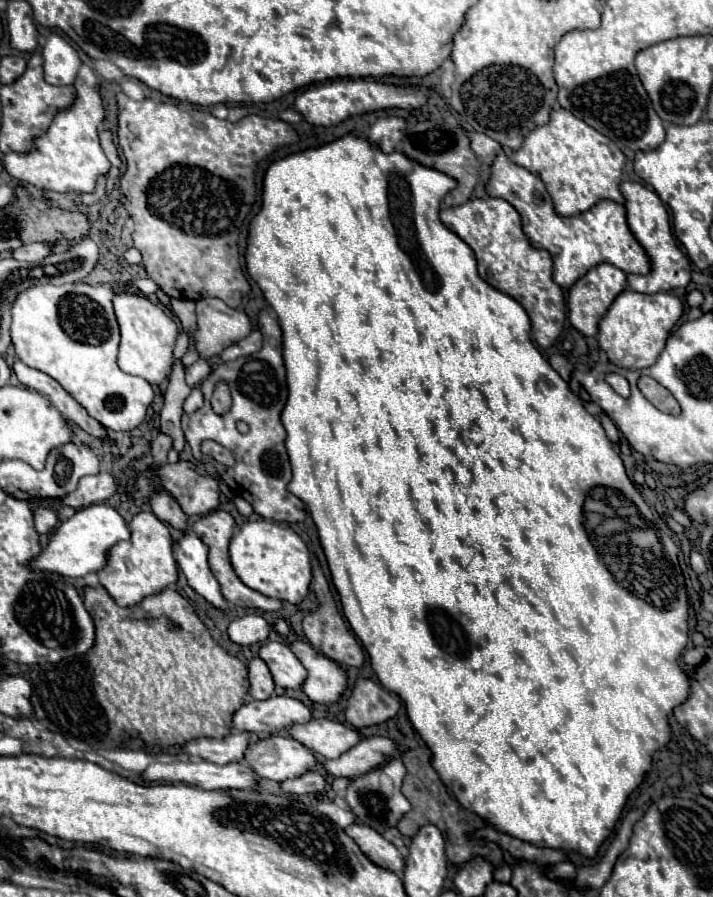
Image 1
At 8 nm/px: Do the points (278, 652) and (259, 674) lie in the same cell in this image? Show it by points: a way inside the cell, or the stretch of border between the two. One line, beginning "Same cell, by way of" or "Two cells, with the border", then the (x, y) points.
Two cells, with the border (256, 655), (260, 656), (260, 659), (270, 668), (275, 686)

